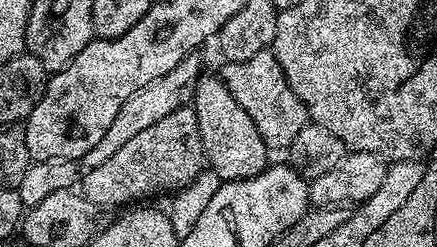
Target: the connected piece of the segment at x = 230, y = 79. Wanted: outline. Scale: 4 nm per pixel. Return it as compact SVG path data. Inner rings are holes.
M265 48L249 59L228 61L222 67L221 76L225 87L229 87L233 99L245 107L257 131L261 131L261 139L265 139L268 150L286 151L293 143L293 138L301 132L301 127L308 125L309 118L305 103L301 103L293 87L289 87L285 71L281 71L281 63L277 63L275 54L270 48Z

